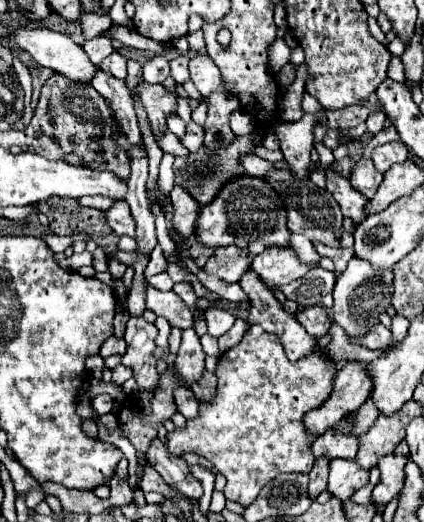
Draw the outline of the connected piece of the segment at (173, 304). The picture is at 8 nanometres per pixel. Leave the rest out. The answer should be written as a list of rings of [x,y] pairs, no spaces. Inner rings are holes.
[[[144,279],[146,287],[146,309],[152,309],[156,315],[162,315],[170,321],[170,325],[176,325],[180,329],[194,327],[194,317],[190,309],[184,305],[184,301],[174,291],[160,291]]]

